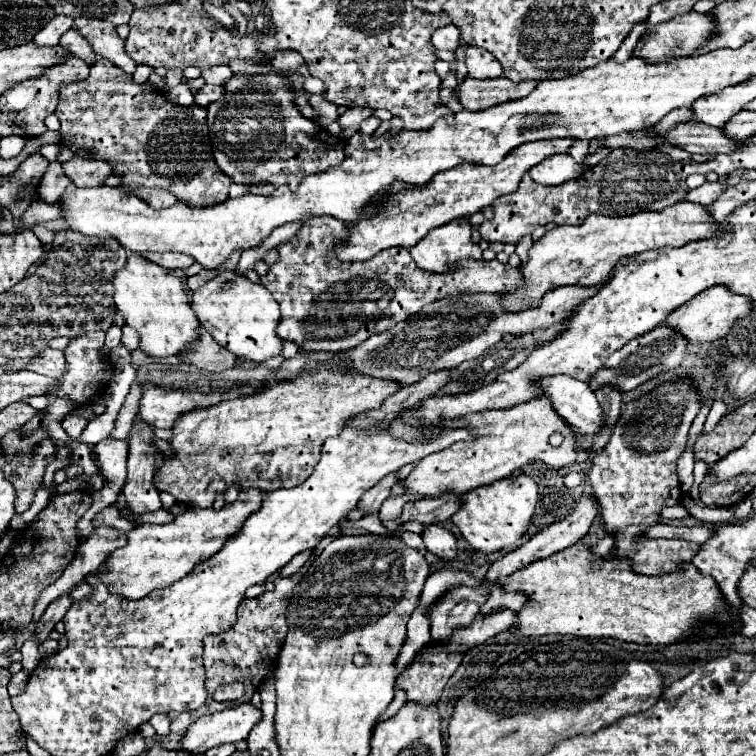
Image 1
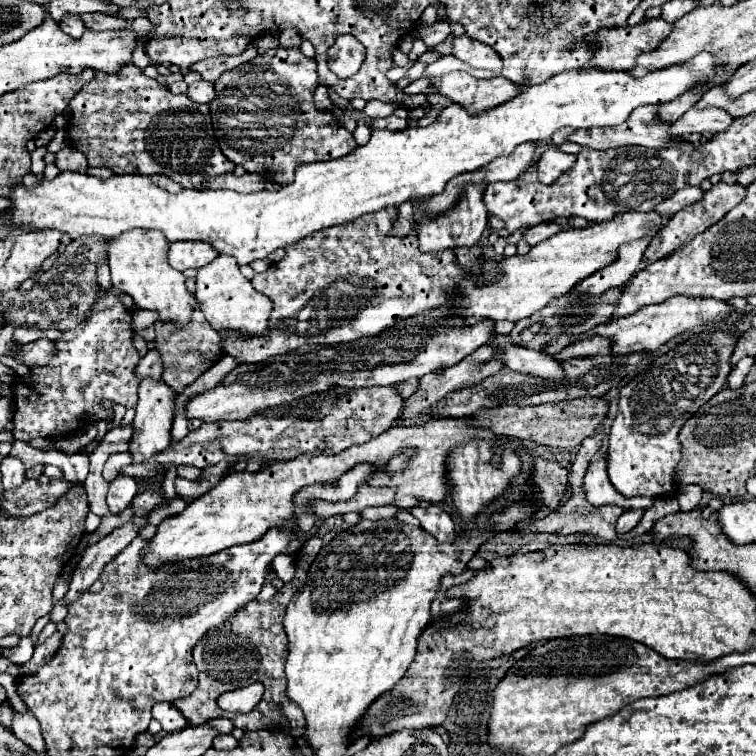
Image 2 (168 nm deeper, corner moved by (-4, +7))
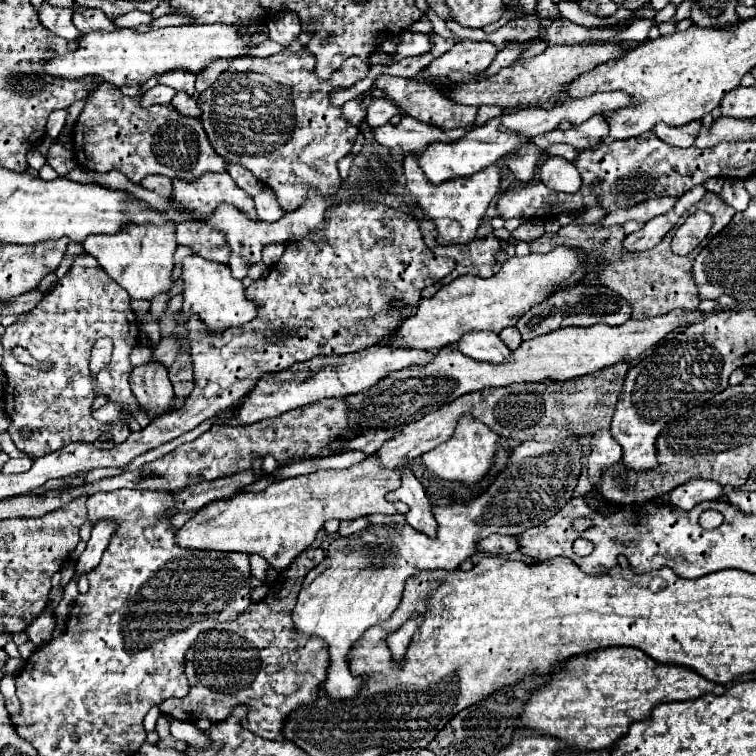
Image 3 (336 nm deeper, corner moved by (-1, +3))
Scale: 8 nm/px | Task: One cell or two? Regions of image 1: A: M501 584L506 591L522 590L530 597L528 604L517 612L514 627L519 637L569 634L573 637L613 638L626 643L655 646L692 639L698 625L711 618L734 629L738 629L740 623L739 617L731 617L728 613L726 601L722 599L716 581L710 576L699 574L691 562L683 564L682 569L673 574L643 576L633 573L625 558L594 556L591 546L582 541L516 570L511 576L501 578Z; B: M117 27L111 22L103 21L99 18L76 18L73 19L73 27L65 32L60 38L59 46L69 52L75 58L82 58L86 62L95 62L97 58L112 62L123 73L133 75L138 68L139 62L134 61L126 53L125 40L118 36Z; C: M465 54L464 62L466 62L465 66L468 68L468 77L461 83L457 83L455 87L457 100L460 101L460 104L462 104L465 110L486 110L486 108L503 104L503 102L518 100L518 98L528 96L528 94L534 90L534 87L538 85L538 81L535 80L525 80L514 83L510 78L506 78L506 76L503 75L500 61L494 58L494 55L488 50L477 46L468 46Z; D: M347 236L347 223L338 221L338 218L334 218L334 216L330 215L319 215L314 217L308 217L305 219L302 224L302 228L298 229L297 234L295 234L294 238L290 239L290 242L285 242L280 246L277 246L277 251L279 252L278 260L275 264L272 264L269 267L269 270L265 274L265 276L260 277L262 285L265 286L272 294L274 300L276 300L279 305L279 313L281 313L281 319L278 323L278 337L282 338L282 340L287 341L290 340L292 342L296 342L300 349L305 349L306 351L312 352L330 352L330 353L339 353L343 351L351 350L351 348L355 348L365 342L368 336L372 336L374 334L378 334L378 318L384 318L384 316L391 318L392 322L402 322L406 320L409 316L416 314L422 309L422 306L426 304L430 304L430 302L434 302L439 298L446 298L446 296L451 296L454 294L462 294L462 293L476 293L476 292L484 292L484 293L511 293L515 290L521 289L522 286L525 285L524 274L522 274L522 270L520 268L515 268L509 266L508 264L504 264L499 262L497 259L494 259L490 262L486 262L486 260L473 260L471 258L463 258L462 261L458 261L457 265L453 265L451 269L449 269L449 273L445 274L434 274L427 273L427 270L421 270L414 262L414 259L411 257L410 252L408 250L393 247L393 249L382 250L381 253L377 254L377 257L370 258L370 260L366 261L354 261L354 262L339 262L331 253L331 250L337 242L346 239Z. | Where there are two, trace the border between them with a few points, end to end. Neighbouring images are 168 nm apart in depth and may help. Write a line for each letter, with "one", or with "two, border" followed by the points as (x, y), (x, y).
A: one
B: two, border (72, 27), (87, 41), (98, 57)
C: two, border (503, 75), (485, 78), (468, 77)
D: one

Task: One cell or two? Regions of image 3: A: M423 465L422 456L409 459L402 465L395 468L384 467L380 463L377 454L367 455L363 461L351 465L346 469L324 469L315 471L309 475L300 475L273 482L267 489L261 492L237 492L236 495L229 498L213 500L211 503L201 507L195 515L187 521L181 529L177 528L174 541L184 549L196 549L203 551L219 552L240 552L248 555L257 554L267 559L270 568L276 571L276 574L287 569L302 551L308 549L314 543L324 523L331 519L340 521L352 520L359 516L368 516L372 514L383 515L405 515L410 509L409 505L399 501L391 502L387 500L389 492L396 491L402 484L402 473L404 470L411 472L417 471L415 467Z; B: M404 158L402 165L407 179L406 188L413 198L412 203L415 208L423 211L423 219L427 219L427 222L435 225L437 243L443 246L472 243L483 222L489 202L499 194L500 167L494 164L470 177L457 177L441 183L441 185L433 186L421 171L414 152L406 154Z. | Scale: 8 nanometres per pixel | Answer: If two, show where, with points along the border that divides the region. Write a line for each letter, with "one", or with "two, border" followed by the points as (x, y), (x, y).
A: one
B: one

